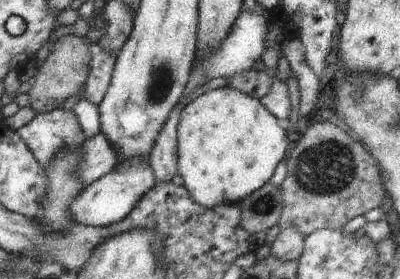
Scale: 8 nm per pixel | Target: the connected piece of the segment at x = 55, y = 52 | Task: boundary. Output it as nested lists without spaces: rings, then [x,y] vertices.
[[[62,33],[56,42],[50,45],[50,54],[42,66],[38,66],[35,74],[36,80],[28,92],[30,96],[30,108],[35,114],[49,113],[62,106],[70,96],[78,94],[82,90],[91,69],[89,51],[90,39],[84,34],[68,35]]]

